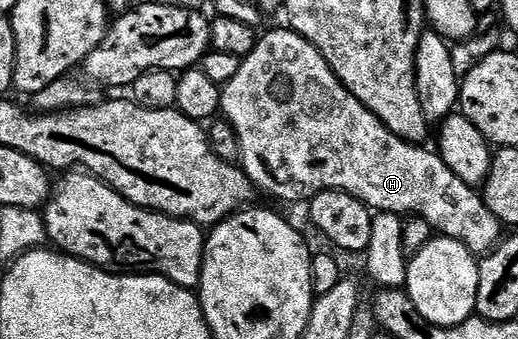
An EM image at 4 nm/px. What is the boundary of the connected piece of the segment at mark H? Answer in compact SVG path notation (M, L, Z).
M291 29L268 31L265 35L263 32L257 38L256 48L241 58L238 73L234 73L232 80L223 84L220 93L220 111L223 118L232 124L232 130L236 132L236 140L240 143L239 166L244 168L253 185L259 190L261 187L262 190L269 191L276 199L296 203L299 199L311 200L312 196L317 195L319 191L345 191L346 194L353 195L358 201L365 203L373 212L401 217L413 215L430 221L433 232L439 233L445 239L456 239L459 243L464 243L469 251L477 257L487 255L502 238L501 221L498 217L494 217L494 213L490 213L490 209L484 204L481 192L477 188L466 185L466 181L458 178L442 162L435 150L423 151L425 149L423 146L408 143L405 139L400 139L394 133L390 133L390 129L386 129L386 125L382 125L382 121L378 121L378 117L374 117L374 113L370 113L370 109L366 109L366 105L362 105L362 101L358 101L358 97L350 94L342 85L342 81L338 81L338 77L330 69L330 65L324 60L320 50L314 45L310 45L310 41L302 38L297 31Z

